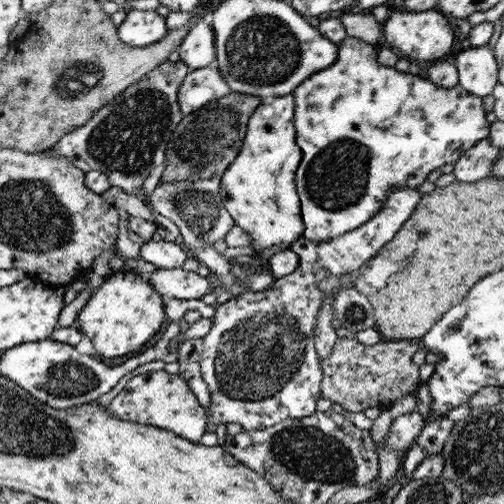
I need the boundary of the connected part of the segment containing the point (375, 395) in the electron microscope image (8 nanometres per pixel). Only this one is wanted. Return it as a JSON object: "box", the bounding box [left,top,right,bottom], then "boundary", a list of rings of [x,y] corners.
{"box":[321,338,421,412],"boundary":[[[339,338],[330,355],[321,362],[321,398],[341,404],[346,411],[363,412],[374,406],[385,408],[400,398],[416,393],[421,380],[419,366],[412,361],[412,356],[418,348],[420,344],[412,342],[412,339],[380,341],[368,346],[356,338]]]}

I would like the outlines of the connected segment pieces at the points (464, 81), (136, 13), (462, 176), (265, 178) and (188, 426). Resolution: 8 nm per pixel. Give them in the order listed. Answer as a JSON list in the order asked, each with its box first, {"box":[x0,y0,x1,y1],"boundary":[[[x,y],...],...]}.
[{"box":[454,44,499,96],"boundary":[[[488,44],[463,47],[454,60],[459,85],[474,96],[488,96],[499,82],[495,51]]]},{"box":[117,9,168,47],"boundary":[[[152,9],[131,10],[117,29],[120,41],[134,47],[156,44],[168,32],[166,18]]]},{"box":[453,137,503,183],"boundary":[[[487,137],[479,141],[472,149],[466,150],[454,164],[453,173],[456,180],[472,183],[492,177],[492,168],[501,158],[503,149],[491,144]]]},{"box":[220,95,303,252],"boundary":[[[294,95],[264,98],[248,121],[243,146],[233,164],[221,175],[220,197],[236,226],[244,229],[257,252],[266,248],[290,249],[290,244],[303,236],[299,195],[296,191],[296,171],[302,161],[301,149],[296,143]]]},{"box":[106,369,211,443],"boundary":[[[164,369],[131,378],[106,409],[120,420],[150,424],[152,427],[166,429],[195,443],[198,443],[202,435],[207,432],[206,424],[211,420],[191,392],[188,382],[179,373],[169,374]]]}]

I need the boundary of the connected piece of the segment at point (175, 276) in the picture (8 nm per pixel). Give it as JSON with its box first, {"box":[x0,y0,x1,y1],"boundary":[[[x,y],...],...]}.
{"box":[145,268,215,301],"boundary":[[[180,268],[155,269],[152,274],[145,276],[150,285],[162,295],[165,301],[170,298],[180,300],[201,299],[208,293],[213,294],[215,286],[211,276],[202,277],[200,274]]]}

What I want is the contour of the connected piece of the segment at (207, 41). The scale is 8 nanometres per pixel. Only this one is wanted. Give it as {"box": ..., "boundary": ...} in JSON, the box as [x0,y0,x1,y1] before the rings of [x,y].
{"box":[177,17,216,70],"boundary":[[[209,17],[198,19],[190,26],[182,44],[177,48],[180,61],[186,63],[191,70],[208,67],[216,57],[216,35]]]}

